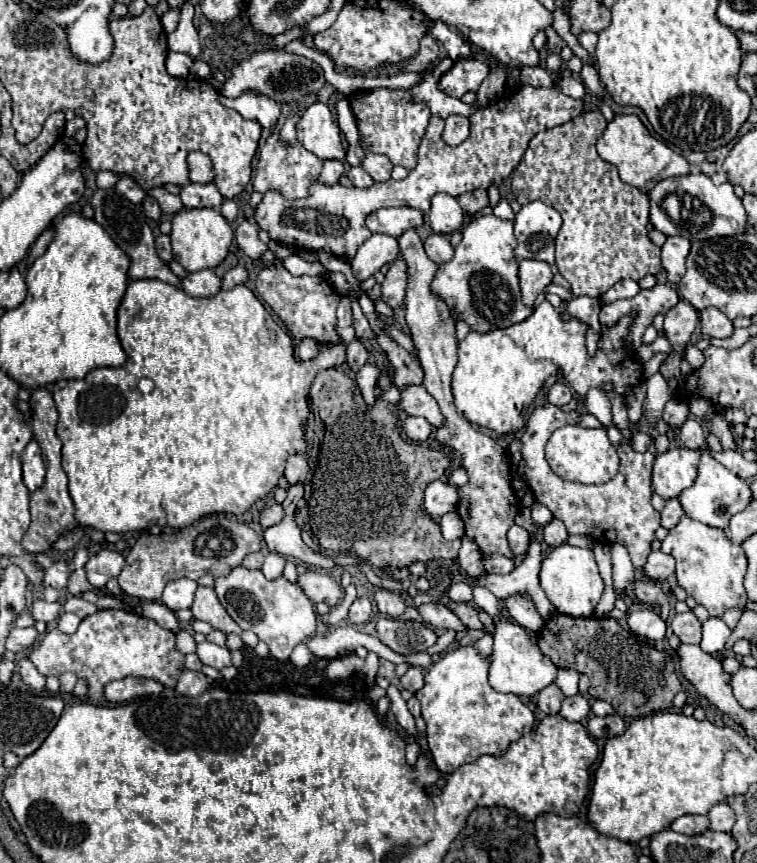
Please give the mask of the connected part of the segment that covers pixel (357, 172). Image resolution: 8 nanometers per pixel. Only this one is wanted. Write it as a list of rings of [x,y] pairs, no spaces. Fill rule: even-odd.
[[[351,166],[351,170],[347,172],[347,178],[359,188],[367,188],[373,184],[373,178],[361,166]]]

